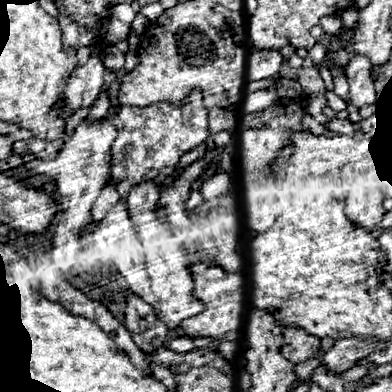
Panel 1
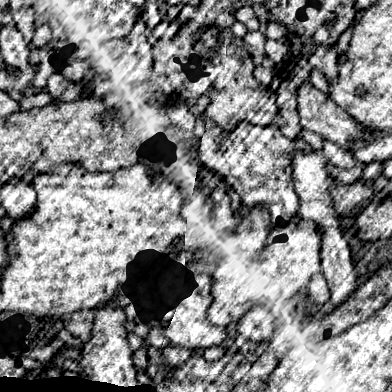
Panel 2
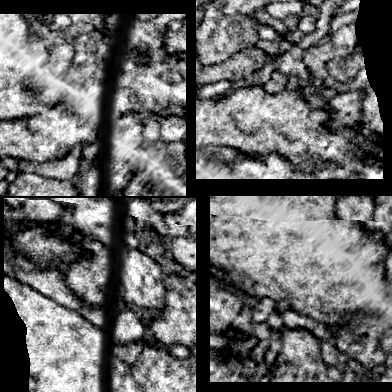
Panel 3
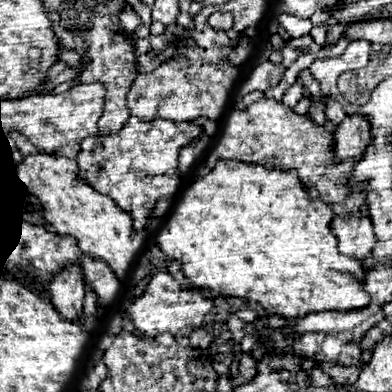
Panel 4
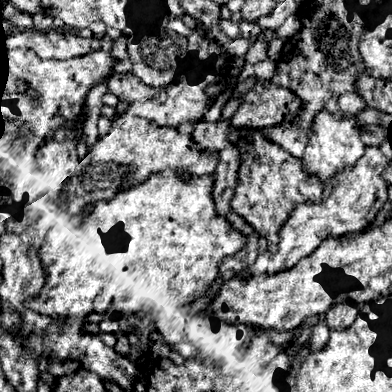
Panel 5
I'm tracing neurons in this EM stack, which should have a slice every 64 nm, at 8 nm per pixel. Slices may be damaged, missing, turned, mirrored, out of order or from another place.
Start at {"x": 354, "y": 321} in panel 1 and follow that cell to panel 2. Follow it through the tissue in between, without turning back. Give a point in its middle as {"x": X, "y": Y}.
{"x": 91, "y": 231}

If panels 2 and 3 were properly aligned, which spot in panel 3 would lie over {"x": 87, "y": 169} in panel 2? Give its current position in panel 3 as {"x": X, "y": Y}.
{"x": 262, "y": 164}

